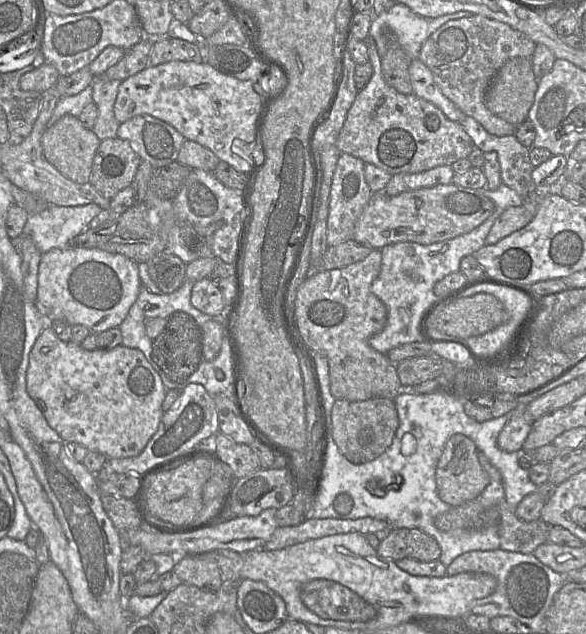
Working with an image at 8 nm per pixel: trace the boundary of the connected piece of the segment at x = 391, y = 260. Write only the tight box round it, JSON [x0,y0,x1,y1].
[369,183,524,368]

